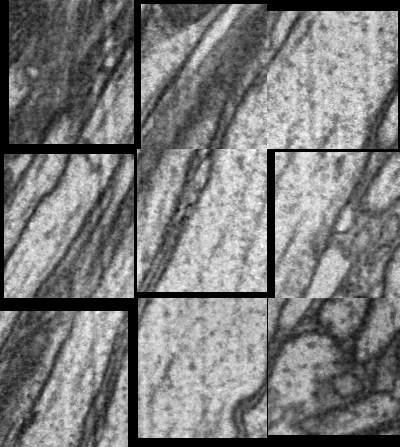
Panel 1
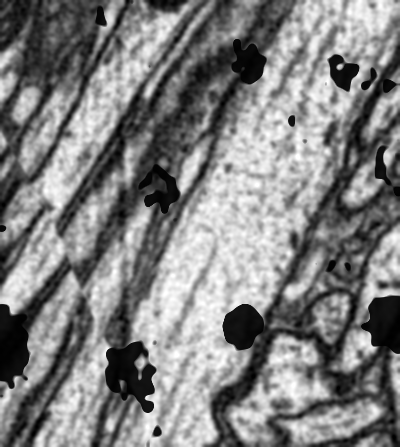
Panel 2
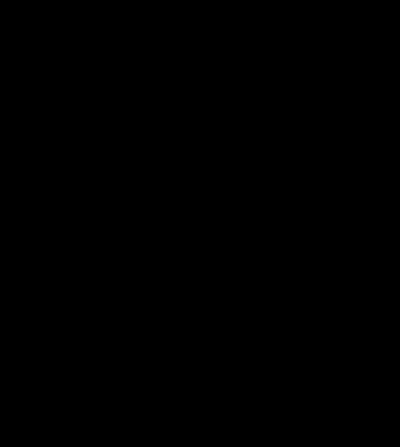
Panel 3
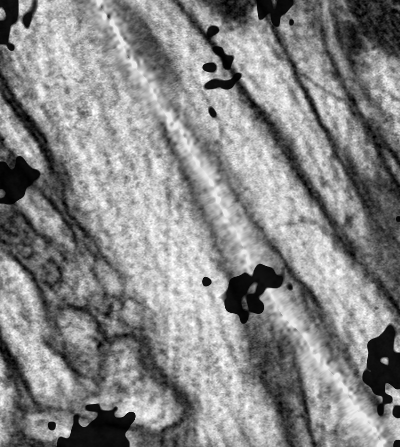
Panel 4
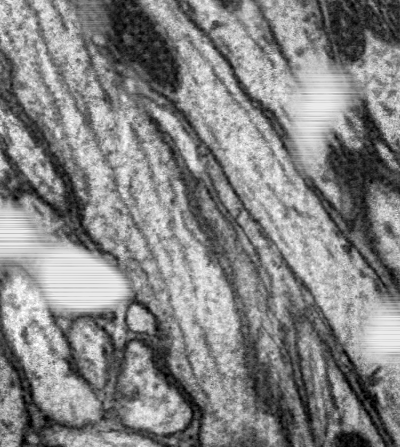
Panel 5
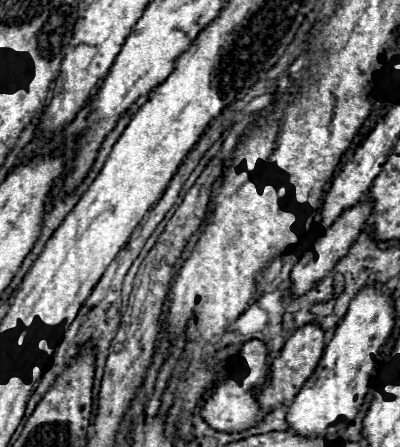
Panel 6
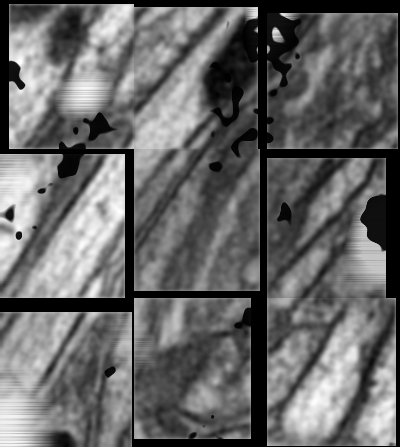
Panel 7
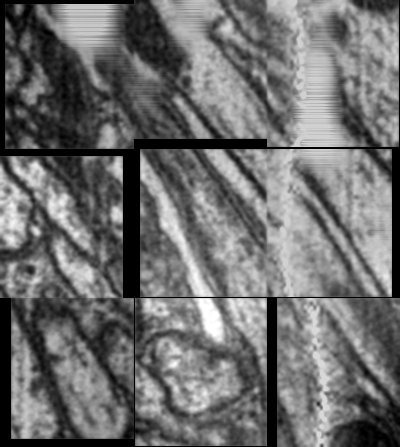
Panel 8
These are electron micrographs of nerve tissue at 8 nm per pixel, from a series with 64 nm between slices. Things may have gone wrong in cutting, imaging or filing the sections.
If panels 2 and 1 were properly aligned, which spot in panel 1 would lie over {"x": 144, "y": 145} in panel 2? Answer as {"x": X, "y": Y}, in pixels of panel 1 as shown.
{"x": 154, "y": 151}

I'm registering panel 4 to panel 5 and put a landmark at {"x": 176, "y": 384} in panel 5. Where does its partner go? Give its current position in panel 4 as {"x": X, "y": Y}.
{"x": 172, "y": 378}

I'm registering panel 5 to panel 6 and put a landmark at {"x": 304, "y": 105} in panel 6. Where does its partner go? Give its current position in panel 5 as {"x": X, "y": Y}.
{"x": 95, "y": 105}

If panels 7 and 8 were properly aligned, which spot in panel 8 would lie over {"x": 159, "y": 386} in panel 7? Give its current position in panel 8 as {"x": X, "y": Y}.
{"x": 224, "y": 385}

